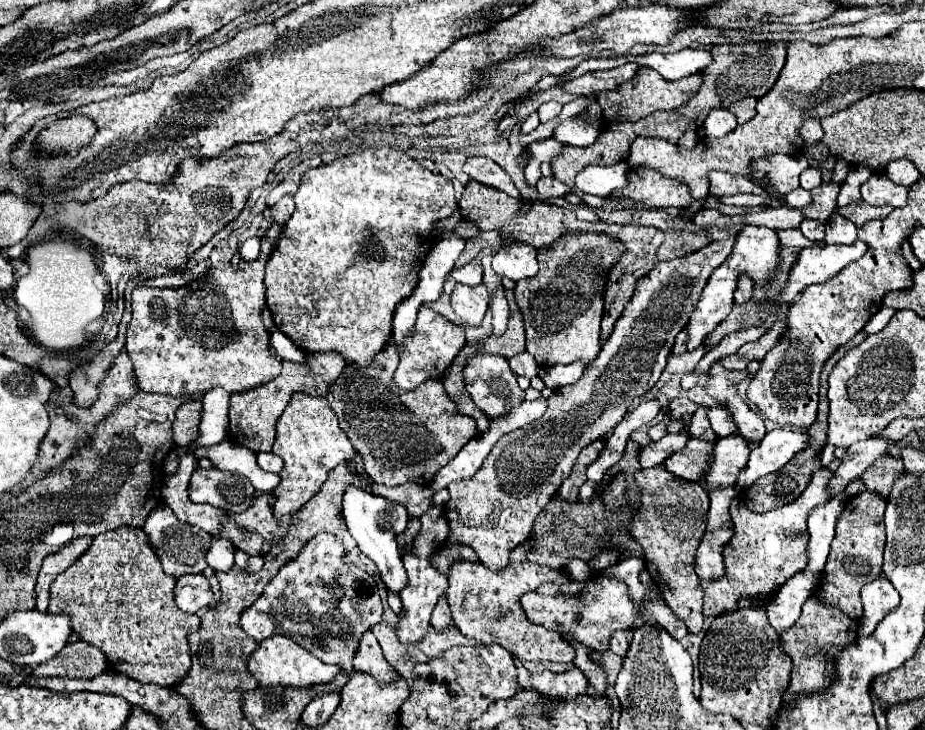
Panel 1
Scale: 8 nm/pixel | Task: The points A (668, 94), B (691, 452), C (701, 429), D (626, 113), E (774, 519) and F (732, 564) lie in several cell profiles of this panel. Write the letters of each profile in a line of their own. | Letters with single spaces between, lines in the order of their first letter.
A D
B
C
E F

